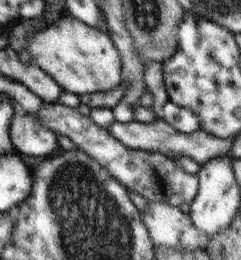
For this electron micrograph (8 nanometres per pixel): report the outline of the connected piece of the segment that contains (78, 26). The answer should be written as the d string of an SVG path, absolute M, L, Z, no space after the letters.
M72 17L64 18L46 27L35 31L27 37L26 51L30 53L32 61L29 65L39 67L45 71L52 79L68 93L91 94L96 92L107 92L118 87L122 83L123 69L122 60L118 48L110 39L106 31L88 27L86 23L73 19Z

